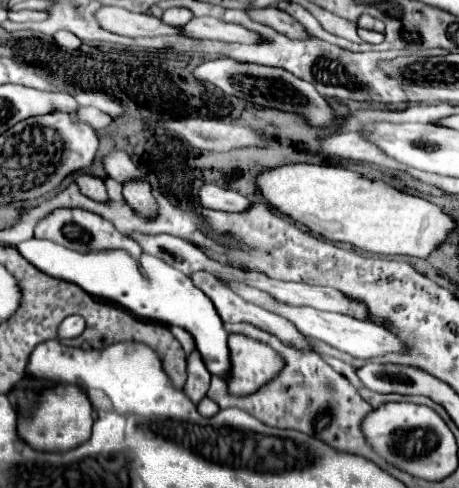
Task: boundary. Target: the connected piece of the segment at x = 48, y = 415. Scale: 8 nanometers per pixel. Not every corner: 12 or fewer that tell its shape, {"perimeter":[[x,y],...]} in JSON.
{"perimeter":[[78,385],[40,389],[18,437],[40,451],[90,439],[92,405]]}

